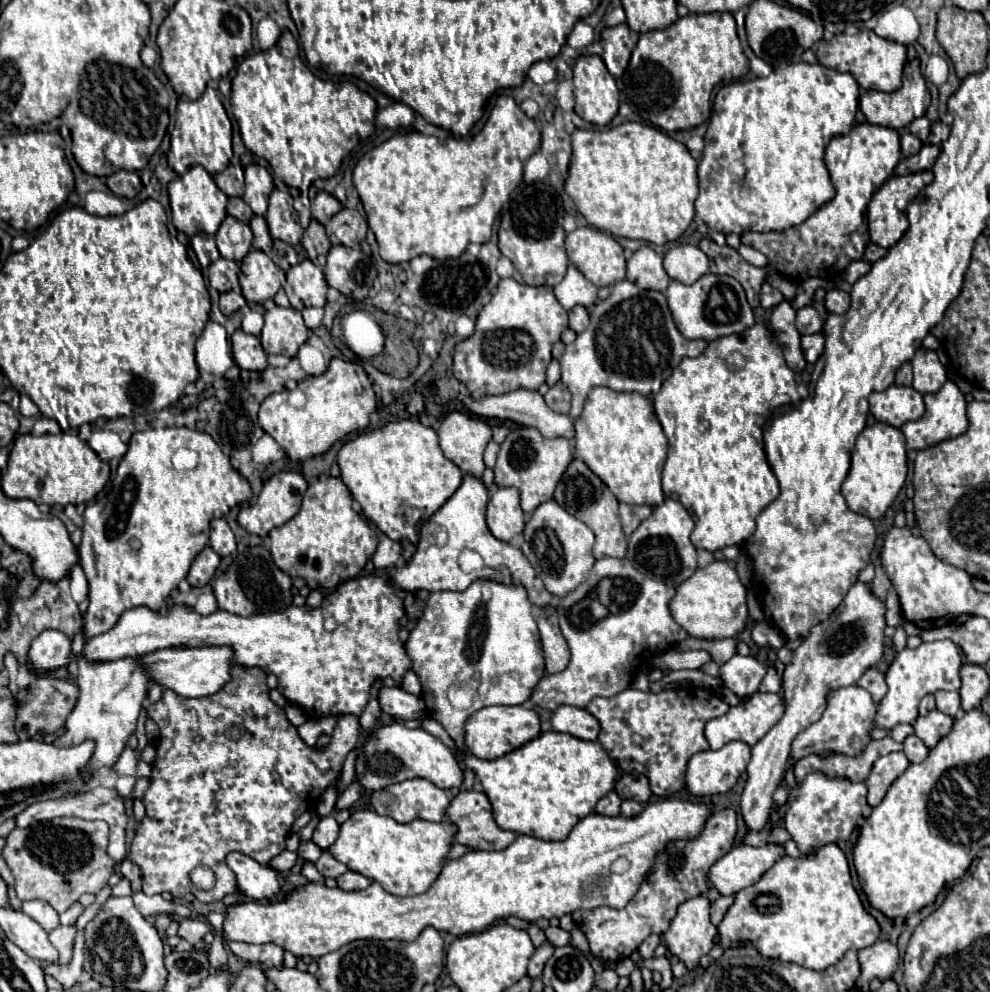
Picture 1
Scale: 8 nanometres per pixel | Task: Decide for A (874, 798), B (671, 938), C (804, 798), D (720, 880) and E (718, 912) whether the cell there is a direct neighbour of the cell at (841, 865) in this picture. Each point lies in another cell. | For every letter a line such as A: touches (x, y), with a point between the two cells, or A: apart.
A: apart
B: touches (702, 955)
C: touches (820, 847)
D: touches (760, 877)
E: touches (728, 909)

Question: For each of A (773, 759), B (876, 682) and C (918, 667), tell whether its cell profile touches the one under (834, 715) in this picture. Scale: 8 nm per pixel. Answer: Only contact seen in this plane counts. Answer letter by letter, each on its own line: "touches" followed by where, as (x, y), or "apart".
A: touches (820, 717)
B: touches (868, 692)
C: touches (874, 715)

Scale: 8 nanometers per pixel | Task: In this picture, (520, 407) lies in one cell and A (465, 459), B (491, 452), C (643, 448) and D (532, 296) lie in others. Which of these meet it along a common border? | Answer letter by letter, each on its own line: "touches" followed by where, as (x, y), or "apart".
A: touches (473, 415)
B: apart
C: touches (574, 430)
D: touches (502, 393)

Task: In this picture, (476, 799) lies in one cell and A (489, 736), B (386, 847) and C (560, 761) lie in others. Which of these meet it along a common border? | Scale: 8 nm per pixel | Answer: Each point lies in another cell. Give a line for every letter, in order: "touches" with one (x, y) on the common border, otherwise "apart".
A: apart
B: touches (456, 827)
C: touches (492, 813)

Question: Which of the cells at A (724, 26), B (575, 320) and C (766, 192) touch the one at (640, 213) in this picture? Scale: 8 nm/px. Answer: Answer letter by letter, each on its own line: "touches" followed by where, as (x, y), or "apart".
A: touches (655, 126)
B: apart
C: touches (697, 187)

